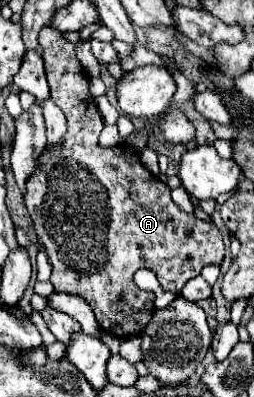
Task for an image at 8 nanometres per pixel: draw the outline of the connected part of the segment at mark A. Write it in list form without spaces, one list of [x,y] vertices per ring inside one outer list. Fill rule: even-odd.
[[[43,28],[39,32],[39,44],[43,46],[50,98],[61,108],[67,121],[65,140],[57,144],[57,148],[45,148],[45,156],[41,164],[37,164],[37,172],[33,172],[25,184],[25,204],[33,220],[33,228],[53,266],[49,280],[55,292],[83,296],[95,312],[103,332],[117,338],[141,334],[153,318],[155,294],[137,288],[133,274],[139,268],[149,268],[155,272],[163,290],[181,294],[187,280],[199,276],[203,266],[223,262],[225,244],[221,240],[221,232],[213,222],[205,222],[195,214],[183,212],[171,200],[171,190],[147,168],[143,168],[137,150],[125,144],[113,148],[99,146],[97,138],[103,128],[103,118],[95,98],[89,92],[89,78],[75,56],[75,44],[67,42],[55,28]]]

